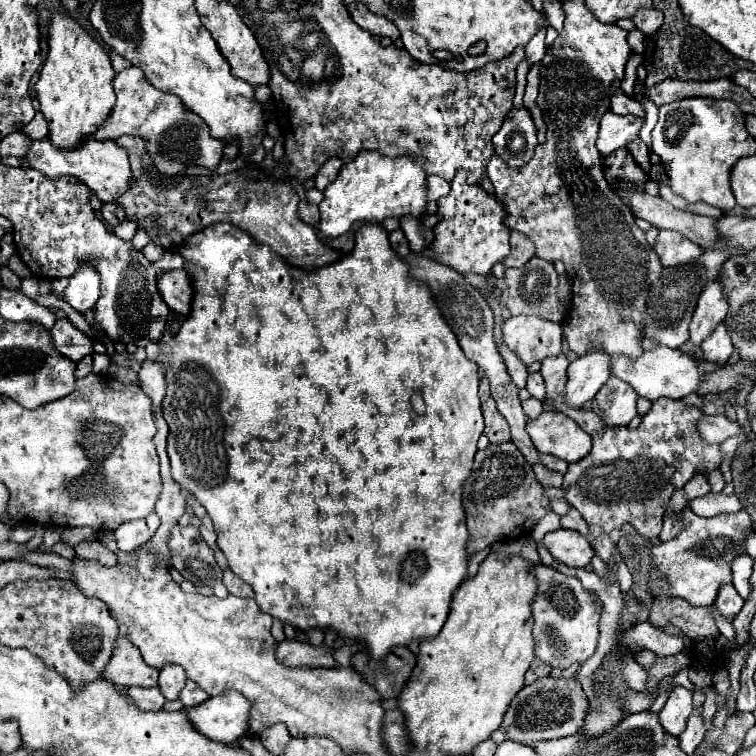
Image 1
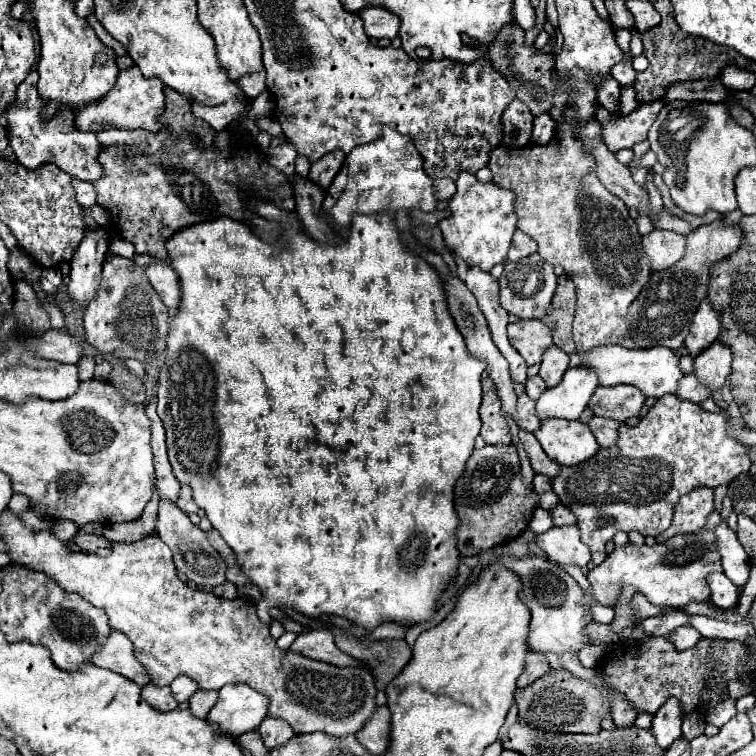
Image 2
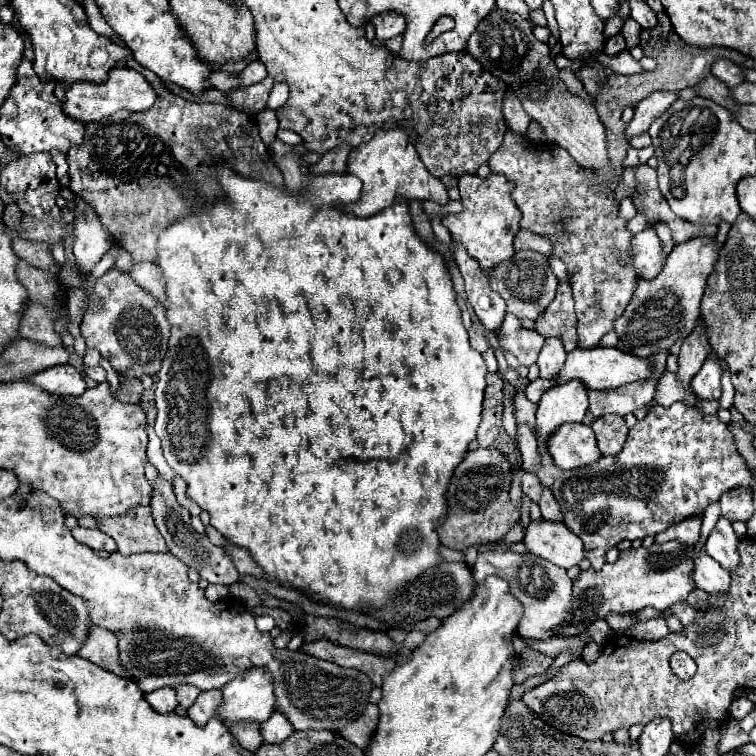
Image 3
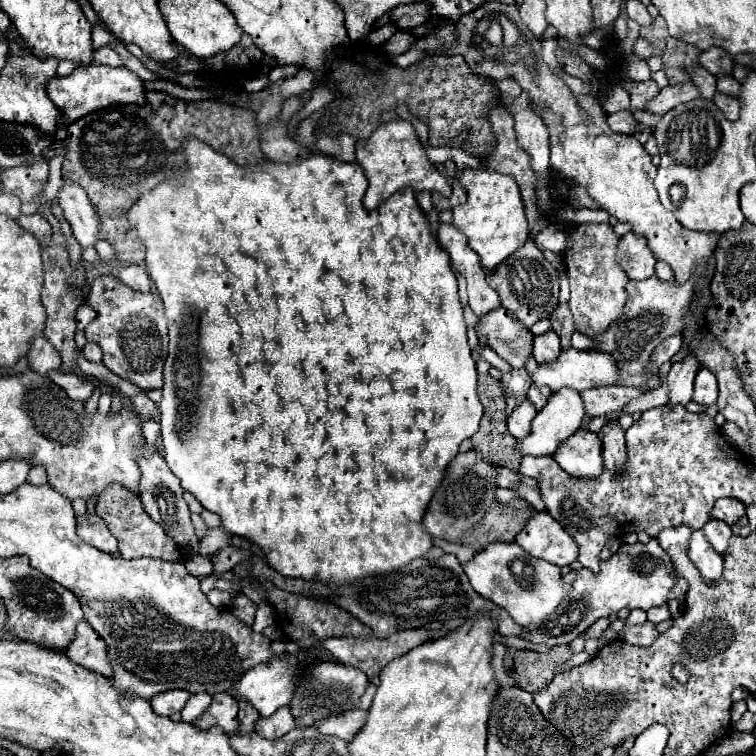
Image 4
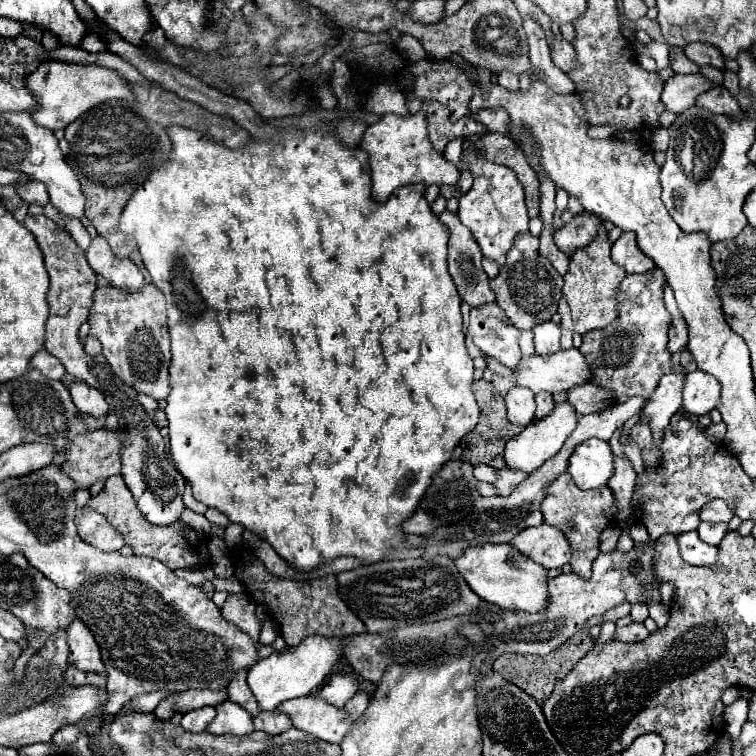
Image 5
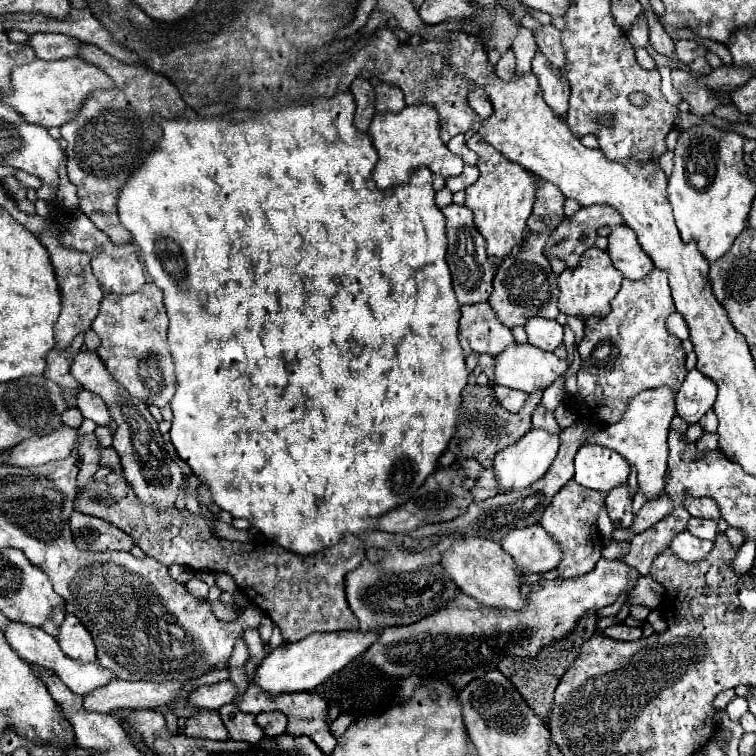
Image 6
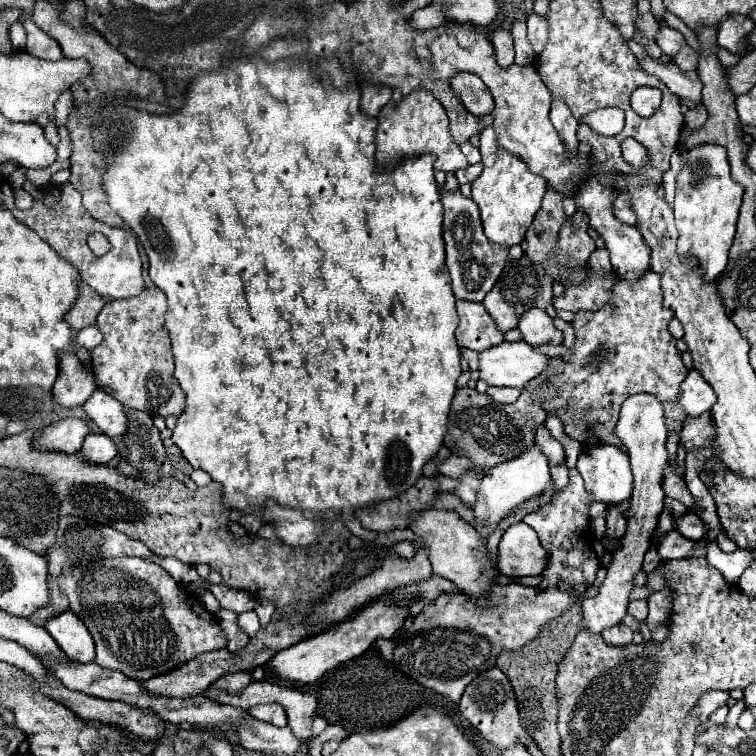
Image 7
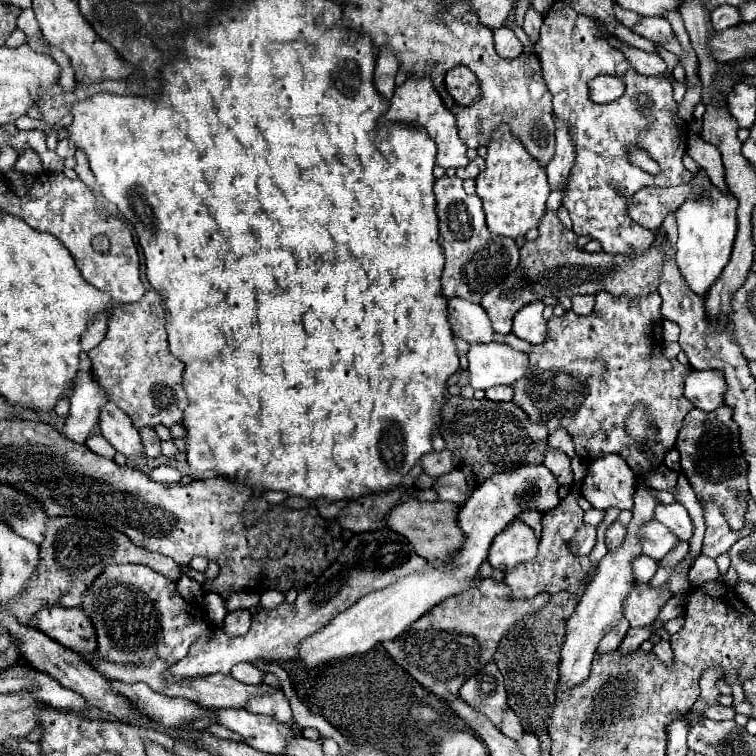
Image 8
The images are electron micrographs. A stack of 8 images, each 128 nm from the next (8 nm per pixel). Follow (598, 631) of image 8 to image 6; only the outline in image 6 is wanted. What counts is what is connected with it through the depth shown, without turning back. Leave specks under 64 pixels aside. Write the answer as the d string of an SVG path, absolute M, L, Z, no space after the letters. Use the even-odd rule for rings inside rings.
M670 388L644 390L630 400L620 422L606 426L604 430L592 434L586 442L606 446L606 448L612 448L618 454L622 454L636 468L638 488L642 490L644 498L656 500L664 492L664 486L666 486L666 458L668 458L666 440L668 440L668 432L670 432L670 420L674 418L674 414L676 414L674 392L670 392Z

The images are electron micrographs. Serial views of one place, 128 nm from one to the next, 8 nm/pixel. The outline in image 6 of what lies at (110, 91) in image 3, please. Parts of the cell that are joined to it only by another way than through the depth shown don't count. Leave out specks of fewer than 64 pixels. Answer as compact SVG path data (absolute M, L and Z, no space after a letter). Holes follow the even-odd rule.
M78 56L52 62L36 58L12 70L10 86L10 94L2 98L4 104L14 108L30 124L38 124L44 128L60 128L66 120L72 118L72 114L78 110L78 106L90 92L98 88L112 88L112 80L106 76L104 70Z

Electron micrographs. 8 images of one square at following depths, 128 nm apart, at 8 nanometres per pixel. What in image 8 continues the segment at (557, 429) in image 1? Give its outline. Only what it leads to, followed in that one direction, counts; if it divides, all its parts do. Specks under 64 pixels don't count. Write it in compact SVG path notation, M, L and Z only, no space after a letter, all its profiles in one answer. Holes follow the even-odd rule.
M608 454L588 466L580 494L598 510L632 510L638 476L618 454Z

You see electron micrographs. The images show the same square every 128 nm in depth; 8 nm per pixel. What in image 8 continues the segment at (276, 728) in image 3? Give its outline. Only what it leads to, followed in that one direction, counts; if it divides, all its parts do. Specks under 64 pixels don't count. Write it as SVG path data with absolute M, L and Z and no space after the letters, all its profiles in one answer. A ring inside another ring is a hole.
M282 690L266 692L264 696L258 694L258 696L250 698L244 708L248 712L252 712L252 714L268 714L278 722L292 724L292 710L290 710L290 704L288 704L288 700L286 700Z

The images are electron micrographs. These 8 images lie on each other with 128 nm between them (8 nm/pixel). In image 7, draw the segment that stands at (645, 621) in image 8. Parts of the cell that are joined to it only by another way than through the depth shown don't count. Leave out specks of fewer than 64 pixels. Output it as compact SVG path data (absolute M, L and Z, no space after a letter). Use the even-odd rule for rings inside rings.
M632 600L628 606L628 614L634 616L636 620L644 622L648 616L648 602L646 600Z

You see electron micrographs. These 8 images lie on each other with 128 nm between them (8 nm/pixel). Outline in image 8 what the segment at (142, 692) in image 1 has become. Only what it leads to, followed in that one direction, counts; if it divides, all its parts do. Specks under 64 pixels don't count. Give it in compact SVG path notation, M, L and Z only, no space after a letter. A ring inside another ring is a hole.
M240 662L240 664L236 664L236 666L232 668L232 676L234 676L236 680L240 680L240 682L244 682L244 684L254 684L254 686L256 686L256 684L262 684L264 674L266 674L266 670L258 668L258 666L250 664L250 662Z

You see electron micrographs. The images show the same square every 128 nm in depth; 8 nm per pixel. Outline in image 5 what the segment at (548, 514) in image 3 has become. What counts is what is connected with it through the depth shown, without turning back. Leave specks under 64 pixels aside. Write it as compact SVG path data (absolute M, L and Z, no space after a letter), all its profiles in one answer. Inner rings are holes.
M502 468L502 470L496 472L496 482L494 482L492 486L496 488L498 494L506 496L506 494L510 494L512 488L516 488L524 478L526 478L526 476L520 474L520 472L512 472L512 470L508 470L508 468Z

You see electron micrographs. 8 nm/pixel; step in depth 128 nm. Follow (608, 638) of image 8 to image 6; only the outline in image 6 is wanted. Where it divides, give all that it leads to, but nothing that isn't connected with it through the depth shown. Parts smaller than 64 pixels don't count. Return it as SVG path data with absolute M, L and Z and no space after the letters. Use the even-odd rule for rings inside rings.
M616 624L616 626L606 628L604 634L614 640L638 640L642 636L642 630L634 626L626 626L626 624Z

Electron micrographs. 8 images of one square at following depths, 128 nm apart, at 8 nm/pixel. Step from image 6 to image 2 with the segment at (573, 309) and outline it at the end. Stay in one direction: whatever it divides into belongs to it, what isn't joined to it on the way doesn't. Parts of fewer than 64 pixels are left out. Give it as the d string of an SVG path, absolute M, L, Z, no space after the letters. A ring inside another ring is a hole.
M570 122L564 126L564 132L556 132L552 142L544 146L532 145L513 152L504 146L498 146L490 152L488 168L494 174L494 182L514 190L518 228L538 242L538 254L548 264L560 264L574 280L578 294L572 324L574 342L578 352L588 352L596 346L616 344L620 336L628 336L628 306L638 296L640 288L648 282L652 270L650 260L642 252L642 236L638 234L634 220L628 216L626 204L600 184L594 160L584 152L580 140L568 134L568 130Z

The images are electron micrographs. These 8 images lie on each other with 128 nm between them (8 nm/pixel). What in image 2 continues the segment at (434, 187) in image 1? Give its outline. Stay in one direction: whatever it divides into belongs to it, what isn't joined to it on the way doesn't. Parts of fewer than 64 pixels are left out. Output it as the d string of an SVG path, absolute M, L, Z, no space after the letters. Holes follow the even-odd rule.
M436 178L434 184L436 184L436 190L438 190L436 196L440 200L446 200L446 198L454 196L454 192L456 192L456 184L452 182L452 178Z

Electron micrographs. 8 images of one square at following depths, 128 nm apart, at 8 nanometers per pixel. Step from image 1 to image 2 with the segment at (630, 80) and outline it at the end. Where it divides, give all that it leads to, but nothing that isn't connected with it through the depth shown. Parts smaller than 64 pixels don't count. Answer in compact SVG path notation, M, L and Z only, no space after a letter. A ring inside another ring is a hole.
M630 90L622 92L622 96L620 96L620 112L622 112L622 114L630 114L636 106L638 106L638 102L636 102L634 94L632 94Z

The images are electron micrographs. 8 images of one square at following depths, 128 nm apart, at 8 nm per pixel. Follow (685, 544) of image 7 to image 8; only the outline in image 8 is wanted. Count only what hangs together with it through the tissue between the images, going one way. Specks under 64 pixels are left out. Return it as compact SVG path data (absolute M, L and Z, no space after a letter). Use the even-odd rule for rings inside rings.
M656 520L644 522L638 532L640 544L642 544L642 554L662 560L674 546L676 546L676 536L672 536L662 524L656 524Z

